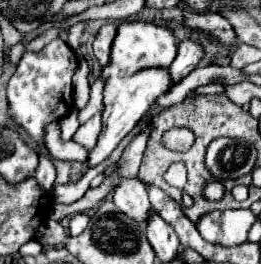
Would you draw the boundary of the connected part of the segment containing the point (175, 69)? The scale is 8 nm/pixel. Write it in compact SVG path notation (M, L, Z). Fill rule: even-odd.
M133 21L119 25L119 33L111 47L111 61L101 71L105 81L105 99L103 99L103 131L99 135L97 147L89 153L89 165L99 165L103 159L109 157L109 153L119 145L119 141L139 123L139 119L149 111L149 107L155 103L159 95L163 95L173 83L181 81L185 75L189 75L199 61L203 59L203 47L195 39L183 39L179 41L179 53L177 53L177 39L173 33L165 27L153 25L149 21Z

